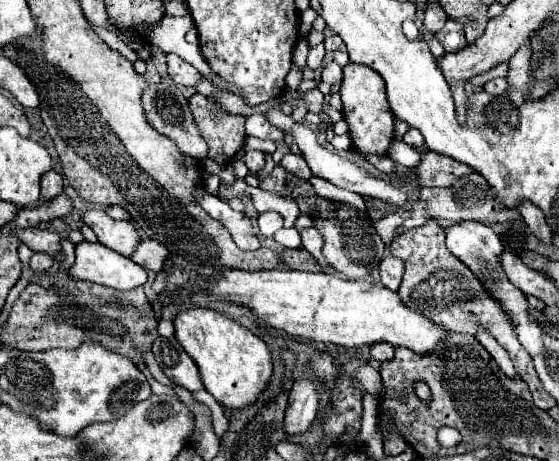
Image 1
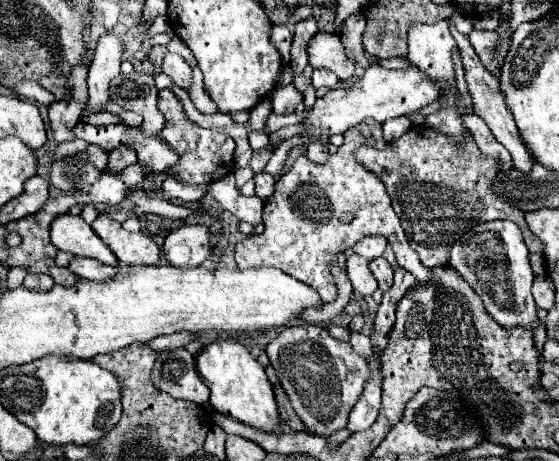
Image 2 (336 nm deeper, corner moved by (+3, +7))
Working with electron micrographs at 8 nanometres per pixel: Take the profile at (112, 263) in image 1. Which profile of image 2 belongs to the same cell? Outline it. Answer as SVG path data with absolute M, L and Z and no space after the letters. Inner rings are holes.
M64 213L54 217L50 233L52 233L52 243L60 251L68 251L76 257L98 259L106 265L118 265L112 251L100 241L100 237L80 215Z

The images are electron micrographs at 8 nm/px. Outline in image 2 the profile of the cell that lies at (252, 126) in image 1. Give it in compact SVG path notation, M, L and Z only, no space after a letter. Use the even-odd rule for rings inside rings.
M294 83L290 85L278 85L278 89L274 89L274 101L272 101L272 111L278 115L284 113L294 113L296 107L304 101L304 95L294 87Z

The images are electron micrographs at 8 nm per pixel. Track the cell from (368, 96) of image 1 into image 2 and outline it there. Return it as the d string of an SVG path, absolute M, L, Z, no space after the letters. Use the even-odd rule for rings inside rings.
M316 31L306 47L308 63L314 69L330 69L340 79L350 79L354 75L354 61L346 55L340 35L330 31Z

